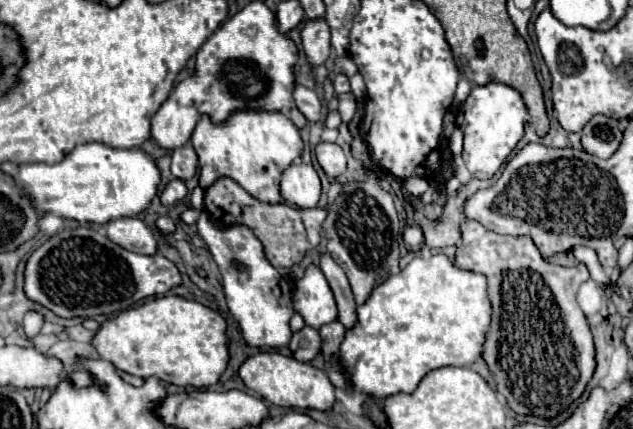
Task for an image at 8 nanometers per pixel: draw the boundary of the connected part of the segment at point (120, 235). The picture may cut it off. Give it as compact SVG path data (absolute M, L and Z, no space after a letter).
M115 218L107 222L107 236L125 250L139 254L155 254L157 240L147 224L139 218Z

